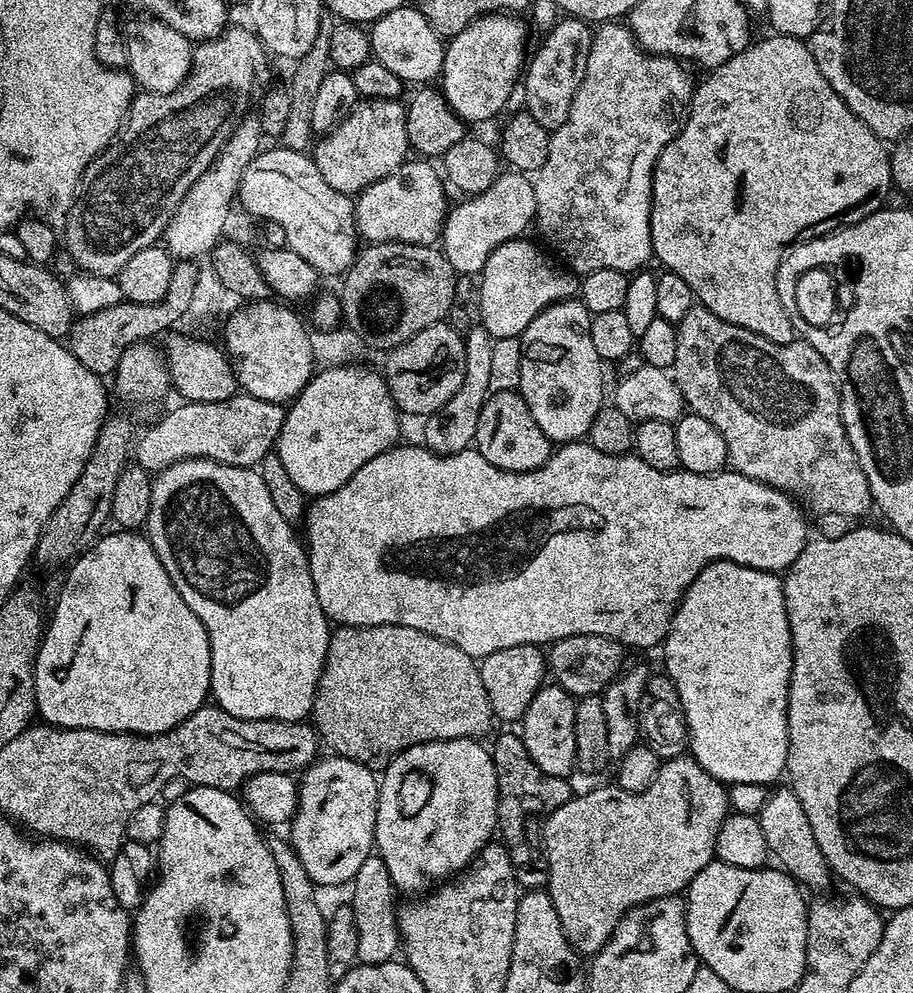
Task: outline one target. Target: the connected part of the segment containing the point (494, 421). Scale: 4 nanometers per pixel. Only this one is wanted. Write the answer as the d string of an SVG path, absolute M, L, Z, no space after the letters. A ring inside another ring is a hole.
M519 391L492 392L482 406L482 414L478 414L478 430L474 447L477 452L490 462L490 466L498 466L507 472L533 472L538 470L551 458L554 451L553 441L542 434L538 422L534 422L534 414L526 406Z

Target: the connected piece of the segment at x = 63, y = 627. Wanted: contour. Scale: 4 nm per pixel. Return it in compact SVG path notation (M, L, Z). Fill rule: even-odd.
M112 530L101 535L100 539L88 551L83 552L71 561L67 569L68 577L60 588L60 597L56 600L56 609L51 609L44 635L40 641L40 649L36 655L36 710L39 719L53 728L89 728L99 732L129 732L132 736L161 736L178 726L190 714L205 707L212 691L212 659L210 658L210 642L206 634L206 626L186 606L186 598L178 594L174 582L170 582L170 574L166 574L166 566L162 566L162 558L148 541L147 535L136 530Z

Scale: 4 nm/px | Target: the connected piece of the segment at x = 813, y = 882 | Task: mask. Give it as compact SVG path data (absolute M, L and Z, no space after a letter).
M783 787L772 790L777 790L777 792L769 791L767 793L764 805L761 806L758 813L762 835L766 837L768 855L805 889L824 888L831 880L834 880L834 873L828 867L826 858L818 847L818 841L814 839L814 830L806 818L806 810L802 810L802 802L798 802L798 794L794 794L791 787Z

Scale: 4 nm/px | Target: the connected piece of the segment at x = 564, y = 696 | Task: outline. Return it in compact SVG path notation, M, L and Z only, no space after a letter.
M552 682L540 688L538 694L534 694L530 706L526 706L524 715L519 721L520 739L524 741L530 758L534 758L534 762L546 774L568 778L577 767L574 740L576 703L566 689Z

